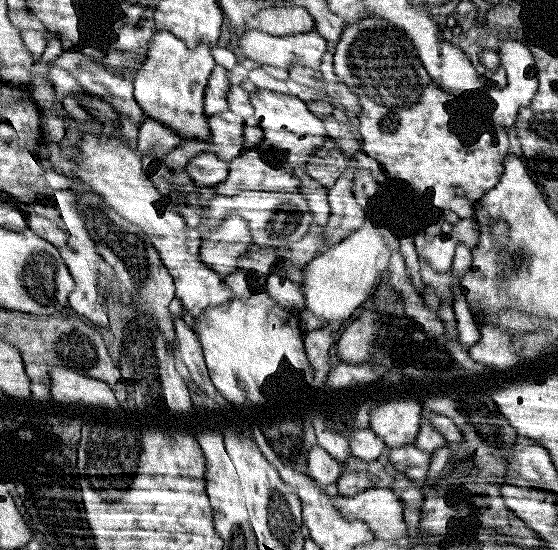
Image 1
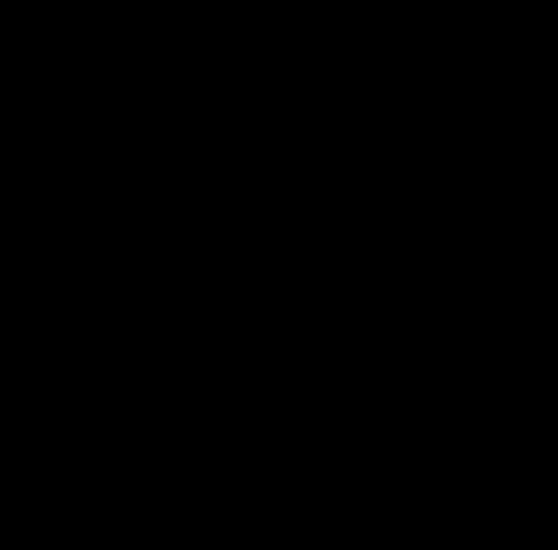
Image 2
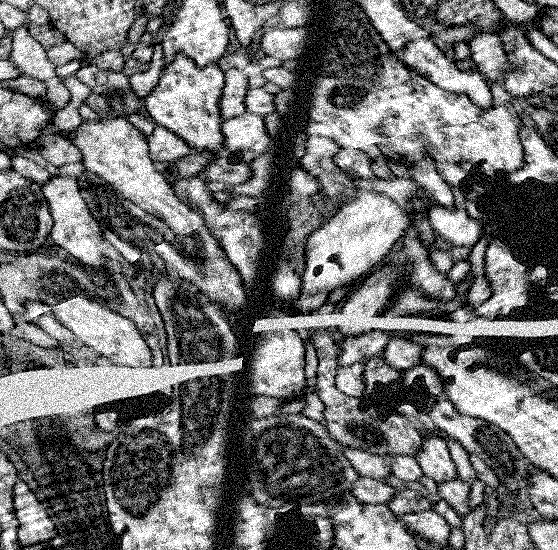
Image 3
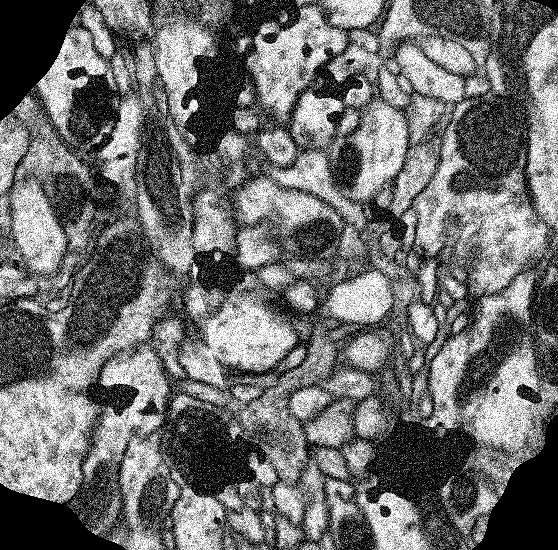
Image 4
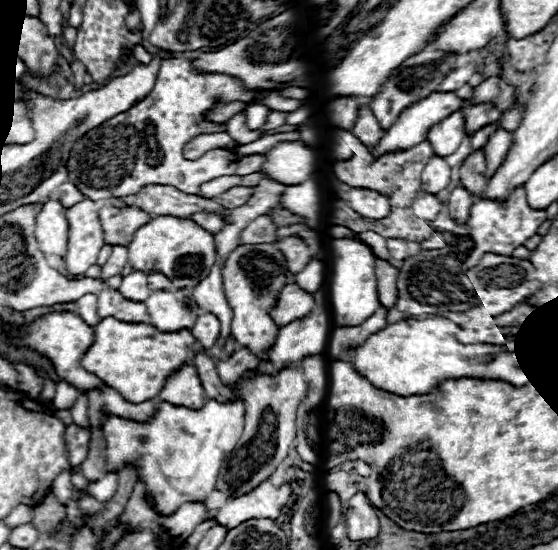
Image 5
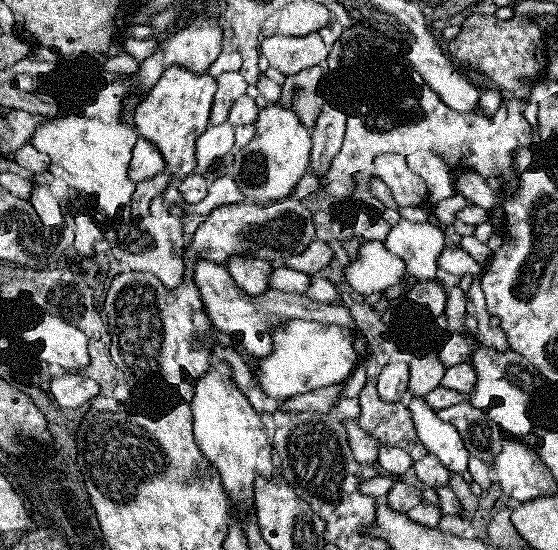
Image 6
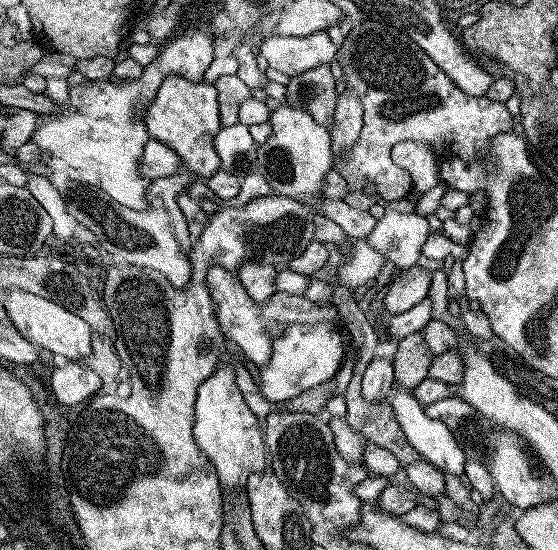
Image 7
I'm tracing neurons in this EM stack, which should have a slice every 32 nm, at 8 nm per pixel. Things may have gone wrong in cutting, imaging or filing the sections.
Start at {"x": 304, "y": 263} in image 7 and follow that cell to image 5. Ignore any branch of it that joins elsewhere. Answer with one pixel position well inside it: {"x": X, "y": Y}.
{"x": 295, "y": 249}

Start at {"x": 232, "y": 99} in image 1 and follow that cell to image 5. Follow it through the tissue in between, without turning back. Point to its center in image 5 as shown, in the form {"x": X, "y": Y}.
{"x": 136, "y": 286}

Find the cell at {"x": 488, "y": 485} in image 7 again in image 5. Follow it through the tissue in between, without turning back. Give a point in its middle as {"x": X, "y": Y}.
{"x": 461, "y": 75}

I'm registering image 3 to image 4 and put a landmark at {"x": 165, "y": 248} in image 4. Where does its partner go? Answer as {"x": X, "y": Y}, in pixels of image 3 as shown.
{"x": 209, "y": 277}

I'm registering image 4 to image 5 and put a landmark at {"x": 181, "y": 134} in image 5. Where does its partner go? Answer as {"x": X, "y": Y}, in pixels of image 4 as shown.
{"x": 471, "y": 216}

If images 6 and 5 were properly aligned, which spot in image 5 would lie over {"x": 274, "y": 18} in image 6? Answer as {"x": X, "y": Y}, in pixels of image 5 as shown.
{"x": 50, "y": 256}

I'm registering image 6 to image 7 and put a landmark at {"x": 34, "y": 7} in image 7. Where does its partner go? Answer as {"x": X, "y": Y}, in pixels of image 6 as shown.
{"x": 17, "y": 1}

